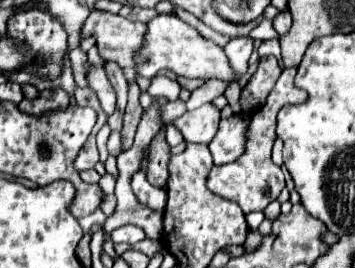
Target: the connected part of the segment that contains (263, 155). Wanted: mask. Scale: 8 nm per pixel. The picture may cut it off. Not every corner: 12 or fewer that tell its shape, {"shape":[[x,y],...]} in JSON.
{"shape":[[284,67],[250,117],[242,157],[212,167],[208,189],[248,215],[286,187],[272,163],[276,115],[308,97]]}

